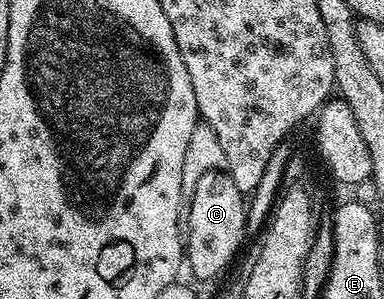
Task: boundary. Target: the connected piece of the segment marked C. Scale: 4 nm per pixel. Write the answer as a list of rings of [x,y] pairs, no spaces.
[[[226,171],[207,173],[198,179],[186,209],[186,265],[196,277],[216,277],[232,261],[244,241],[245,194],[234,187]]]

